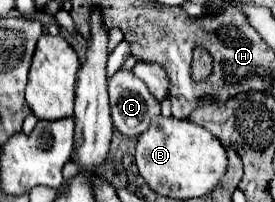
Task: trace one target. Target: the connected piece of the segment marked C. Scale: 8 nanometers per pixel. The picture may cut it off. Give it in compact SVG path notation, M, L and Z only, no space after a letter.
M119 69L109 79L109 101L111 101L113 125L127 137L139 137L149 127L151 119L159 115L159 103L151 97L145 83L139 81L131 71L125 71L125 69Z

